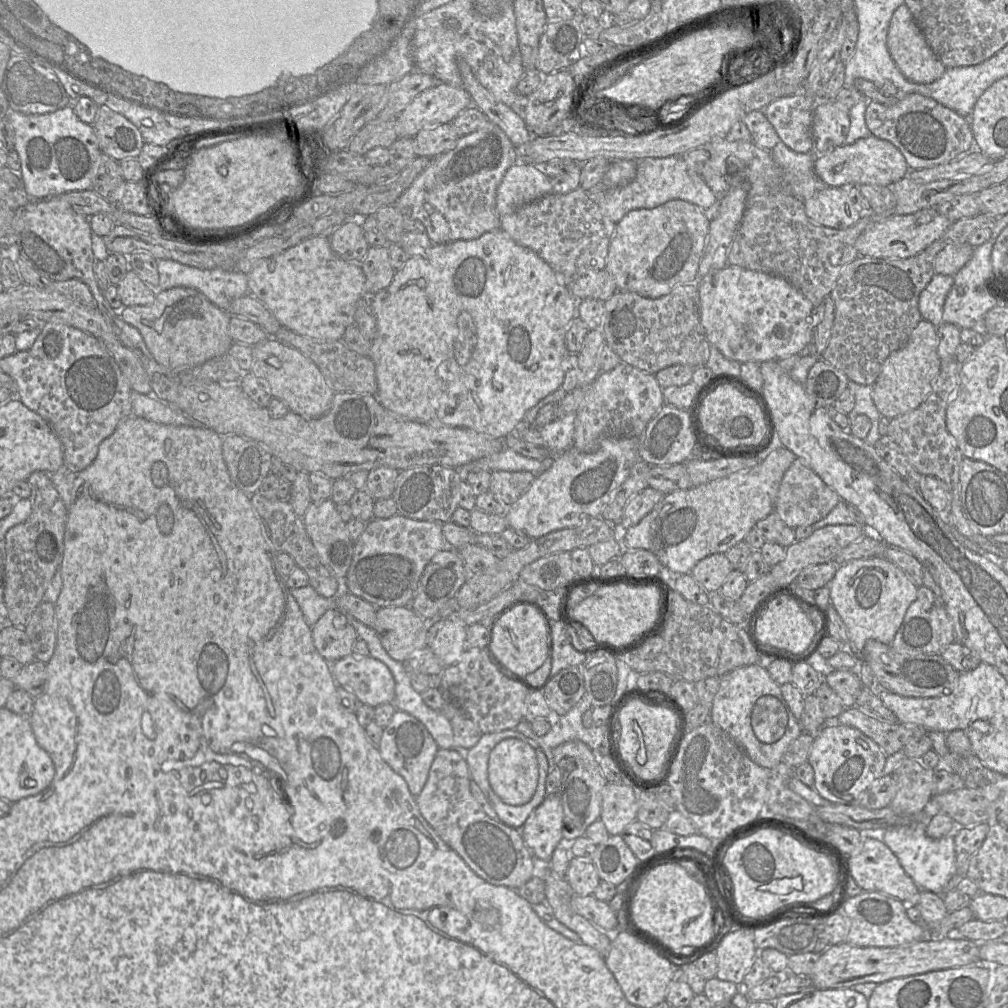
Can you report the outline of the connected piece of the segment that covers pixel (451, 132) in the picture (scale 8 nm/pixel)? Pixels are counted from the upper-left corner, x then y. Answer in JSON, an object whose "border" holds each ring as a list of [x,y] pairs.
{"border":[[[451,123],[426,128],[414,137],[414,148],[417,157],[433,158],[452,149],[459,135]]]}

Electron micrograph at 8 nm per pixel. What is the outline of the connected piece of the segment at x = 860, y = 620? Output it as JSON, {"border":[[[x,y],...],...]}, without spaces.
{"border":[[[875,556],[839,565],[829,583],[829,589],[830,604],[847,629],[846,649],[861,658],[861,652],[868,640],[891,645],[907,609],[917,598],[919,587],[894,563],[882,556]]]}

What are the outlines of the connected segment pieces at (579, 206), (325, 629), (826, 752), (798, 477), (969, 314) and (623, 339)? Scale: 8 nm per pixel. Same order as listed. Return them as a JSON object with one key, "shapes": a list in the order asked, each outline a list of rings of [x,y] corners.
{"shapes":[[[[579,187],[565,194],[550,193],[500,218],[500,230],[517,244],[535,252],[565,285],[570,285],[588,271],[605,268],[615,227],[616,224]]],[[[337,607],[328,609],[312,627],[315,647],[321,656],[333,663],[351,653],[358,639],[355,628]]],[[[825,718],[825,725],[817,734],[812,735],[814,741],[807,762],[813,768],[813,788],[824,799],[841,804],[855,803],[859,795],[883,775],[887,755],[860,730],[840,724],[838,718],[836,721]]],[[[796,458],[786,470],[776,497],[774,511],[791,528],[813,525],[825,518],[840,502],[839,495],[800,459]]],[[[953,285],[949,292],[951,295],[946,297],[942,322],[988,335],[984,316],[998,305],[998,301],[986,289],[964,289]]],[[[697,283],[680,284],[667,295],[656,299],[630,291],[616,291],[605,301],[603,337],[605,344],[619,356],[620,362],[650,374],[677,364],[694,368],[704,366],[709,359],[710,343],[700,324]]]]}

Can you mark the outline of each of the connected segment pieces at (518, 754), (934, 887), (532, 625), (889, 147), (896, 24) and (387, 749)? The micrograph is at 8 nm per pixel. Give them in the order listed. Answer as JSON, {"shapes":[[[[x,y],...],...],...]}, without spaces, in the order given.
{"shapes":[[[[507,738],[494,747],[489,759],[489,783],[505,804],[519,806],[528,803],[536,792],[538,780],[536,750],[528,743],[516,738]]],[[[911,823],[905,826],[888,827],[866,833],[878,837],[897,857],[905,873],[915,882],[920,890],[926,890],[937,895],[946,892],[946,884],[955,871],[955,847],[953,834],[939,839],[926,835],[925,823]]],[[[519,605],[504,614],[493,629],[491,648],[513,672],[528,675],[542,666],[548,656],[547,628],[541,615],[529,605]]],[[[871,135],[850,145],[842,145],[825,155],[815,155],[814,171],[821,182],[831,187],[851,185],[890,186],[905,178],[910,171],[907,162],[892,143]]],[[[905,3],[900,5],[892,15],[887,35],[887,46],[895,64],[911,82],[918,84],[932,83],[940,78],[947,69],[930,48],[913,14]]],[[[398,710],[395,711],[389,723],[383,727],[378,747],[382,759],[405,780],[414,797],[421,793],[438,750],[437,743],[426,727],[414,716]]]]}

